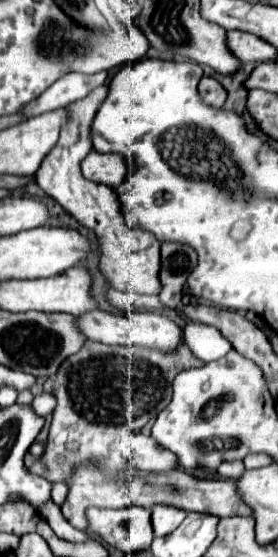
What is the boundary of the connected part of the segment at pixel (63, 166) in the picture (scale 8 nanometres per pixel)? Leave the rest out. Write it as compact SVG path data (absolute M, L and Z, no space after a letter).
M102 85L102 89L94 89L84 101L76 101L70 105L74 109L74 121L70 121L70 129L62 133L58 139L58 145L54 147L54 153L42 161L38 173L36 173L36 183L38 187L56 199L76 221L80 221L84 227L92 229L98 239L100 239L100 271L106 275L110 285L114 289L122 291L134 291L134 293L146 293L146 295L158 295L160 281L158 281L158 269L160 269L160 243L154 241L156 237L150 231L144 231L142 227L134 225L130 227L124 221L124 211L122 211L122 201L118 199L116 189L108 185L94 183L86 179L80 171L80 163L84 161L86 153L92 153L92 121L94 115L100 107L100 103L106 99L108 87Z

